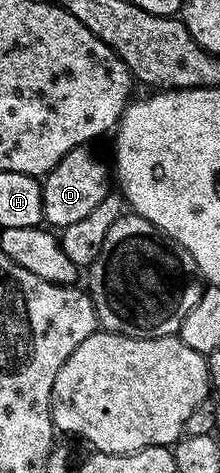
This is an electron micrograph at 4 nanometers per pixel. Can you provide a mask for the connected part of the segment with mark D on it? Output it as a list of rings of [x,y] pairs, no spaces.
[[[84,145],[78,147],[77,149],[69,149],[69,153],[65,153],[65,157],[61,157],[61,161],[57,161],[57,165],[51,171],[47,172],[46,175],[42,176],[41,182],[43,185],[43,223],[46,224],[48,228],[51,229],[62,229],[73,225],[76,221],[81,221],[86,217],[92,209],[97,209],[97,205],[107,194],[109,194],[109,187],[107,187],[107,179],[109,183],[109,163],[102,159],[97,152],[94,151],[94,146]]]

